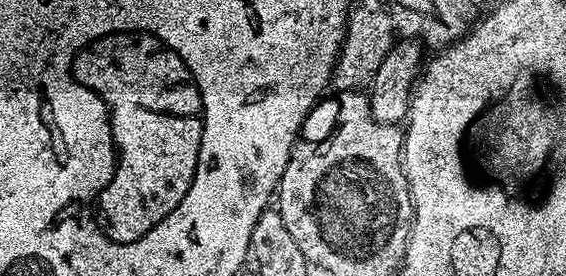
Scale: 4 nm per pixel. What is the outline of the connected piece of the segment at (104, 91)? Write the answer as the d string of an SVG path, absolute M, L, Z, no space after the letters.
M117 31L114 35L105 35L96 42L89 43L85 52L74 58L74 79L81 87L86 87L94 94L101 97L106 104L106 110L110 112L110 132L114 138L114 150L116 152L116 162L114 165L114 176L105 187L101 188L96 195L96 218L102 232L112 241L117 243L131 243L144 233L148 233L151 224L144 221L138 223L138 187L142 187L142 195L146 199L170 199L177 201L190 195L190 187L194 187L194 179L198 179L198 167L202 167L202 143L206 143L206 107L202 103L202 94L198 91L198 86L194 84L194 79L190 71L184 65L184 61L168 45L164 45L154 35L149 35L143 31Z

